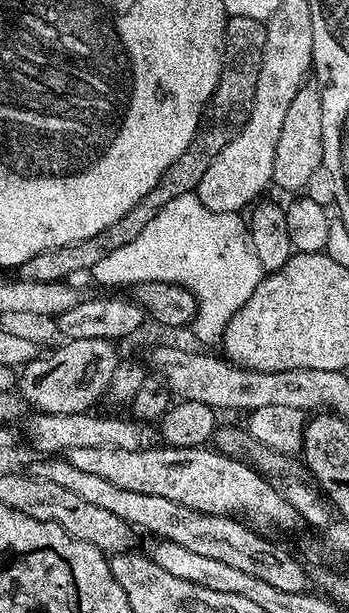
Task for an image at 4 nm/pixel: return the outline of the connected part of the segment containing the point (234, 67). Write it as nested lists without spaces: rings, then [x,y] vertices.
[[[230,16],[226,21],[226,47],[222,50],[222,73],[218,79],[218,85],[210,98],[210,103],[205,109],[204,123],[199,127],[197,134],[192,138],[188,150],[164,170],[160,182],[124,218],[112,222],[100,234],[92,234],[92,238],[84,238],[80,242],[72,242],[68,246],[56,246],[52,250],[40,250],[28,262],[24,262],[16,269],[16,276],[19,280],[28,282],[40,282],[41,284],[56,284],[66,282],[69,276],[74,276],[77,272],[89,273],[100,262],[100,258],[108,258],[112,250],[120,250],[120,246],[128,246],[128,242],[133,242],[140,230],[150,226],[154,216],[159,210],[173,205],[181,196],[186,196],[195,191],[204,178],[204,170],[212,166],[212,158],[228,146],[228,142],[234,139],[238,129],[245,124],[250,107],[256,94],[256,78],[260,74],[260,62],[262,61],[262,47],[266,41],[265,23],[256,18],[244,18],[243,16]]]

